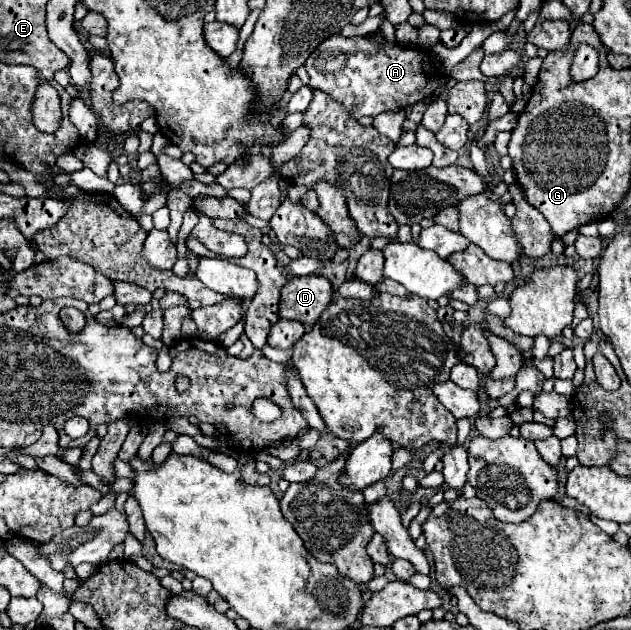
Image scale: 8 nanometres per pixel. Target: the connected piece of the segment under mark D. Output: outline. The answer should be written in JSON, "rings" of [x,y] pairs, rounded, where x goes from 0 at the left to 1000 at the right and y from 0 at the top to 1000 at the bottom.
{"rings":[[[504,437],[463,440],[444,471],[444,503],[494,519],[526,478],[526,452]]]}

